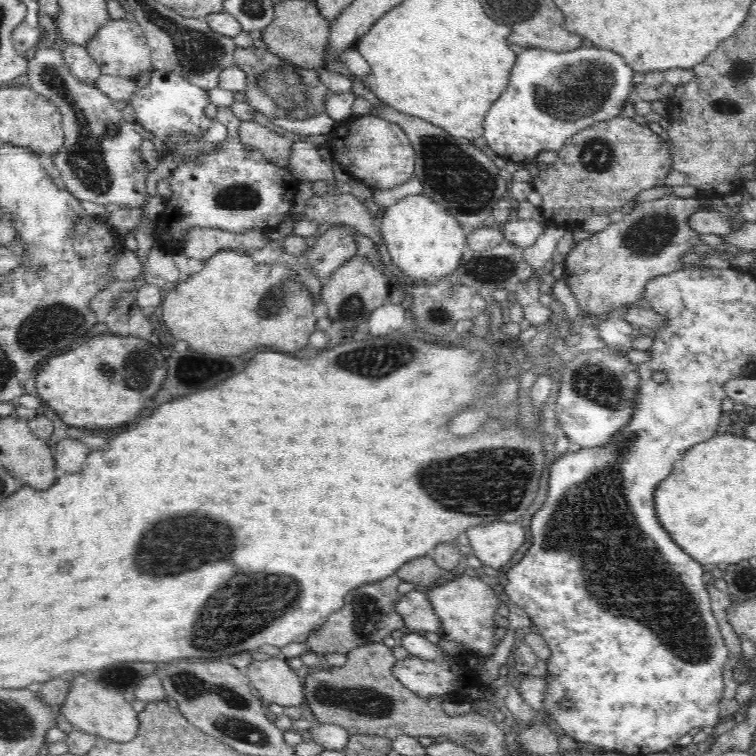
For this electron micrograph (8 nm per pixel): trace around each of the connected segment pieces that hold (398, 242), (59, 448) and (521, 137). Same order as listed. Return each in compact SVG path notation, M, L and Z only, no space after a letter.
M422 194L405 196L380 214L384 253L413 280L436 280L455 272L467 247L467 229L444 207Z
M66 438L57 442L52 451L55 475L60 478L65 474L78 474L84 468L86 457L92 449L78 439Z
M584 45L569 51L525 48L522 54L518 54L518 60L510 72L508 90L499 94L485 114L483 136L486 144L498 156L523 165L533 161L540 152L559 152L566 140L580 130L595 125L596 122L612 120L622 112L630 92L635 90L632 76L634 69L612 50Z

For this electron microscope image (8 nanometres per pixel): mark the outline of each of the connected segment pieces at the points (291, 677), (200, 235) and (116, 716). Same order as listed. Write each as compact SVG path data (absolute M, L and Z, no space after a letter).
M282 656L258 658L244 669L250 684L262 696L264 702L275 702L281 706L299 706L304 703L304 685L298 671L292 669Z
M193 226L187 229L183 238L182 252L189 258L205 261L218 251L234 249L245 252L271 243L265 232L259 230L233 233L224 229Z
M79 675L72 676L67 698L60 706L59 713L74 726L75 730L82 729L88 734L114 742L131 741L139 727L137 713L122 698L122 694L114 694L108 688L102 688L98 682L81 678Z

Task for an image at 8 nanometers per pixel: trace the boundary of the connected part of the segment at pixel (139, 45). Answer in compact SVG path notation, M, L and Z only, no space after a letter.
M109 20L96 31L87 42L85 49L92 60L100 67L102 75L137 78L140 72L152 71L150 60L151 50L144 38L144 33L136 21Z

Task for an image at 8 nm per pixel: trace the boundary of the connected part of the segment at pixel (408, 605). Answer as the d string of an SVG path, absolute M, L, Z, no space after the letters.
M413 590L400 595L395 609L405 623L405 631L421 634L440 632L440 619L435 616L424 592Z

